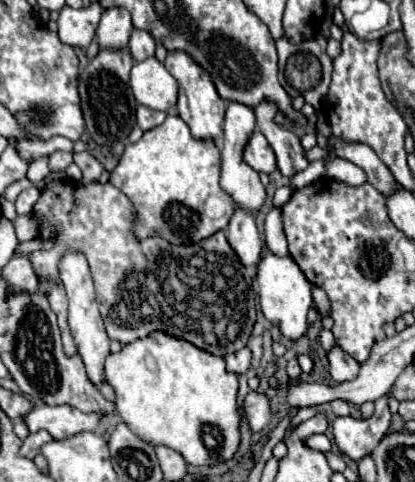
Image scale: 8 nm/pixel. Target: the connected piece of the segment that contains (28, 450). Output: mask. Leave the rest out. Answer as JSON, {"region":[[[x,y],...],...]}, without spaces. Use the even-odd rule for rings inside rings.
{"region":[[[45,430],[35,432],[35,434],[29,434],[29,436],[23,440],[23,446],[21,446],[19,454],[25,456],[25,458],[35,458],[35,456],[39,454],[41,444],[45,444],[45,442],[49,442],[49,440],[53,440],[53,438],[51,438],[51,434],[45,432]]]}

